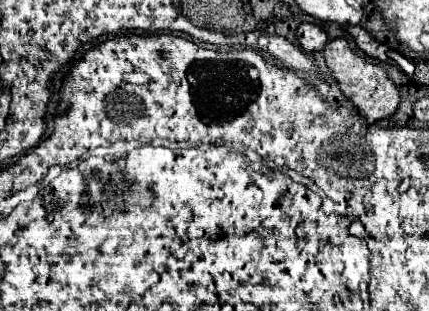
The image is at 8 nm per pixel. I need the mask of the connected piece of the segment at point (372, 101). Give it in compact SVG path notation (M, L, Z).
M339 37L339 39L329 41L329 43L325 45L325 49L323 49L323 55L325 55L325 61L327 61L327 65L329 65L331 73L333 73L333 77L339 81L339 87L341 87L343 95L345 95L351 103L355 103L357 111L359 111L369 123L375 123L375 121L379 121L379 119L387 119L387 117L391 117L391 115L397 111L397 107L399 107L399 103L401 103L397 85L387 77L387 73L385 73L381 67L377 67L377 65L369 63L365 57L357 55L357 53L349 47L349 43L347 43L345 39Z

